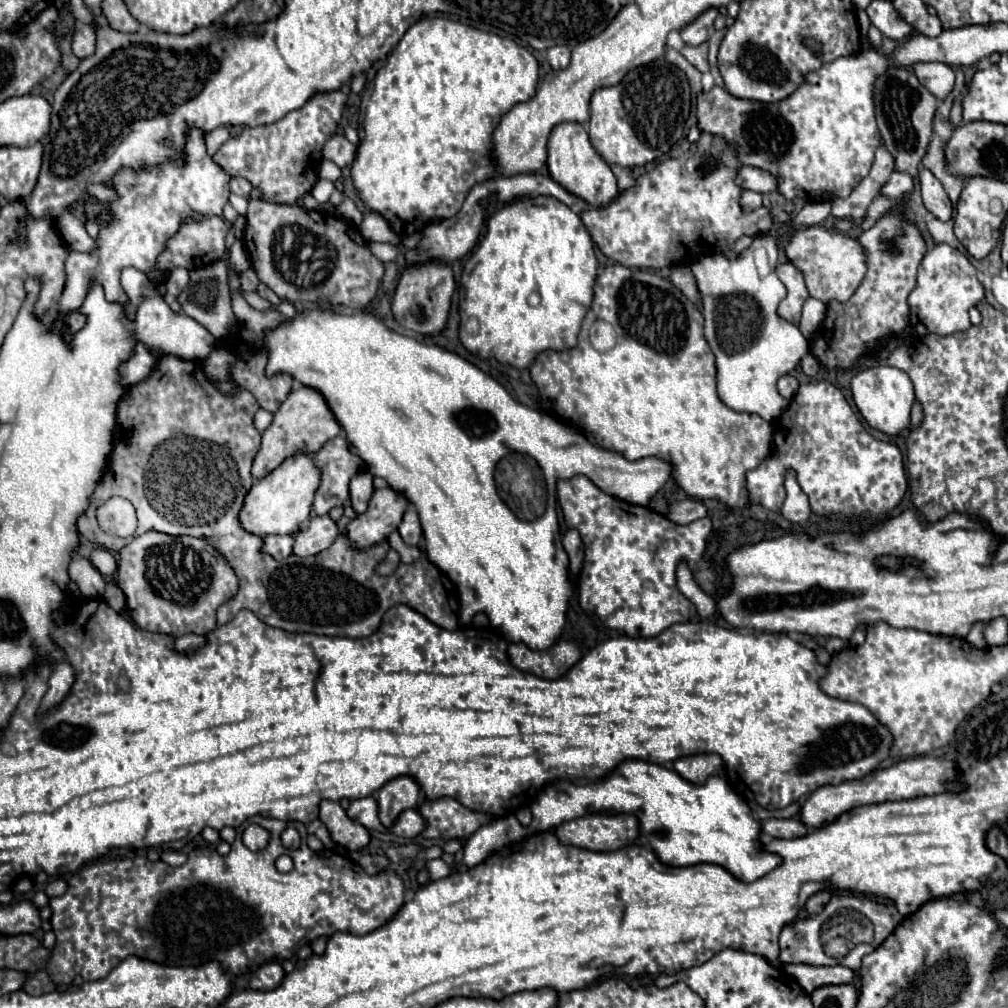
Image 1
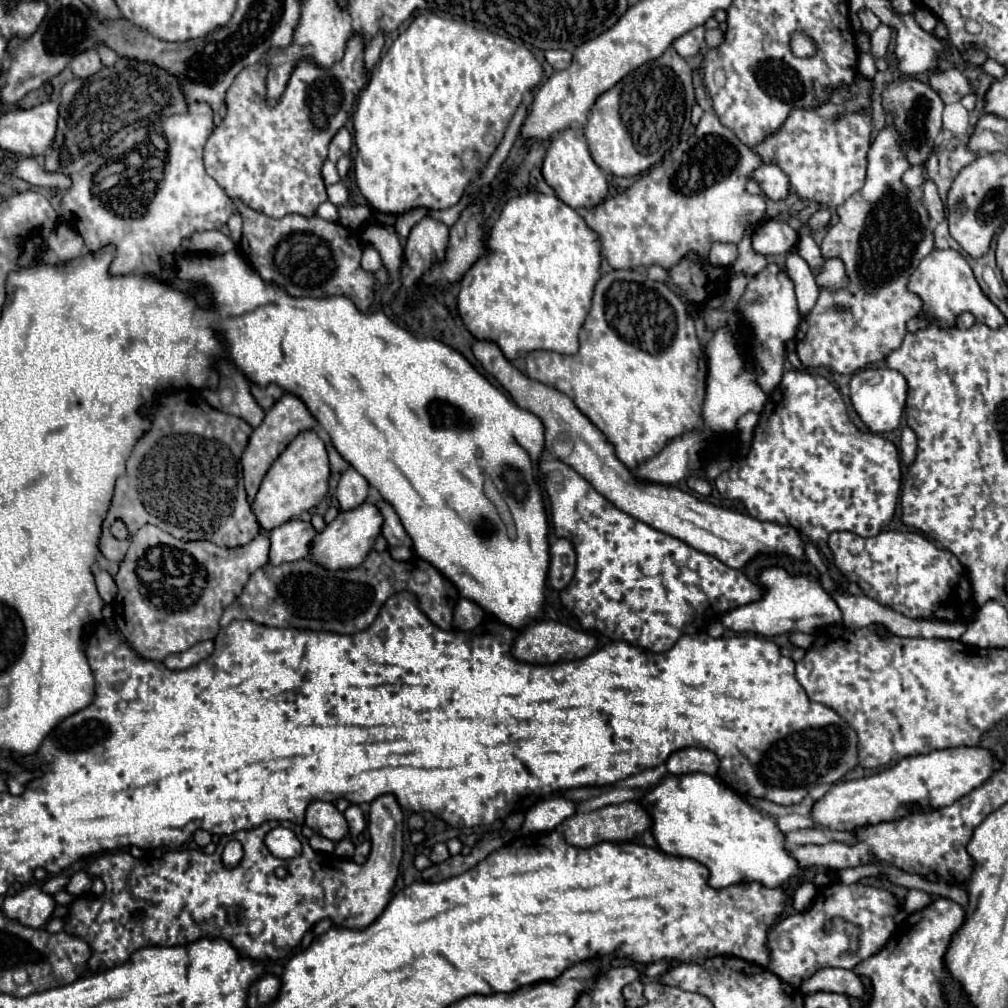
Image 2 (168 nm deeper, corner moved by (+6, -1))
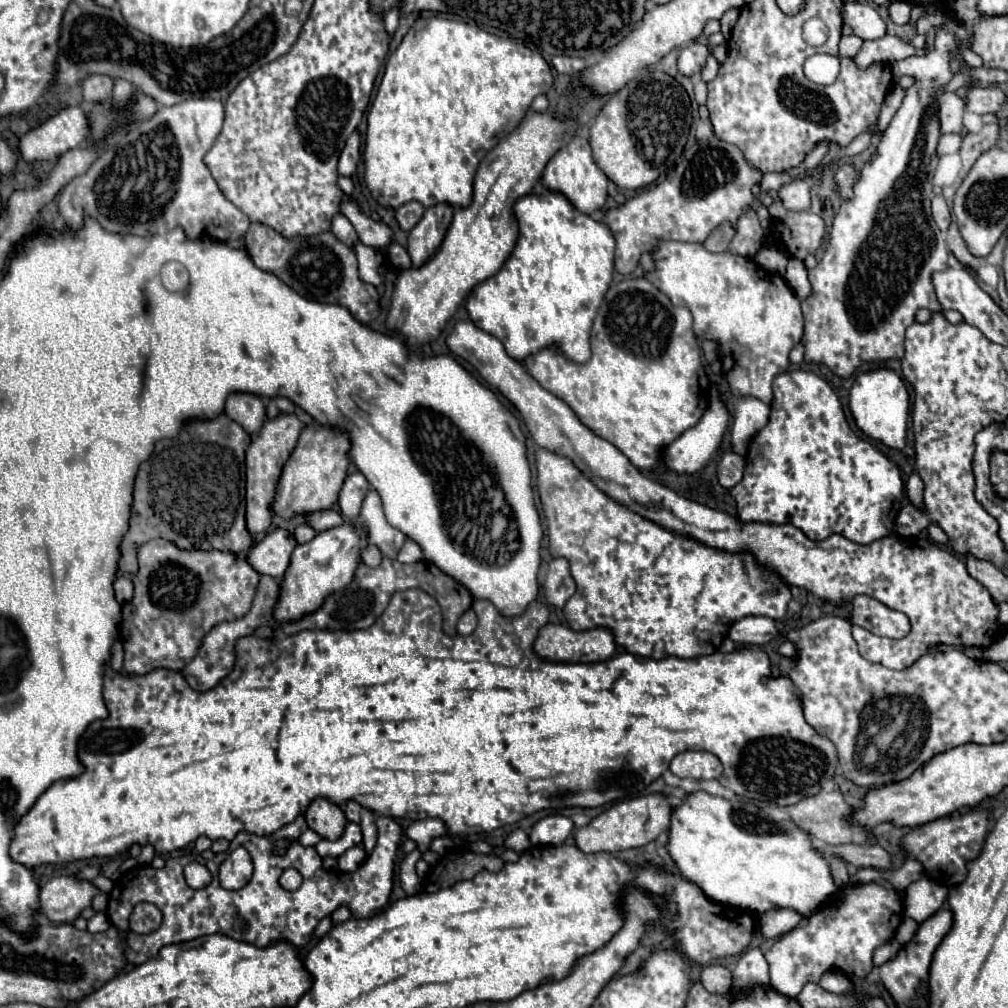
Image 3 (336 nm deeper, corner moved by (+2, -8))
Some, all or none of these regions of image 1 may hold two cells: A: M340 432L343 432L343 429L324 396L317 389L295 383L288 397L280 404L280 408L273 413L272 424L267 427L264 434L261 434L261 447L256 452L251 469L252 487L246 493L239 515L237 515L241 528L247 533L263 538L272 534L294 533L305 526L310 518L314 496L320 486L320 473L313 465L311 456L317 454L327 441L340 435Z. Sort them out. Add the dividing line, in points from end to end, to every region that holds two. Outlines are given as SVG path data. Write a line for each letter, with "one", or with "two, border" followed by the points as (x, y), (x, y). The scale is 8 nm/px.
A: two, border (310, 456), (298, 452), (288, 456), (265, 475), (253, 480)

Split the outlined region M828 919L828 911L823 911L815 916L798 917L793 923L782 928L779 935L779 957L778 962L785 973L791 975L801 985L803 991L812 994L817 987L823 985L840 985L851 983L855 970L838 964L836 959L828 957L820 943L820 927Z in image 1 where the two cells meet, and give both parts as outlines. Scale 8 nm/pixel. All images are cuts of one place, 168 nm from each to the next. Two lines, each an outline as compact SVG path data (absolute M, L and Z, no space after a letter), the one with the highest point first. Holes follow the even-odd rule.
M828 911L815 916L798 917L793 923L782 928L779 935L778 962L782 966L805 964L834 966L836 959L828 957L820 943L820 927L828 919Z
M789 964L782 966L782 968L785 973L791 975L801 985L803 991L809 994L823 985L851 983L855 972L842 964L834 966Z

